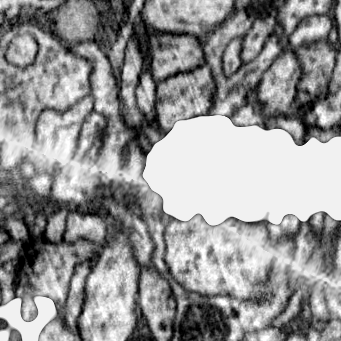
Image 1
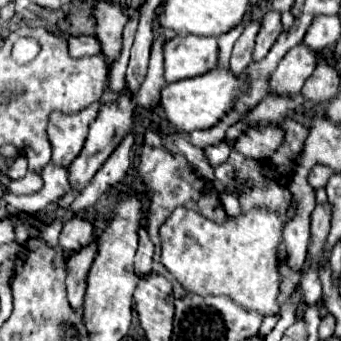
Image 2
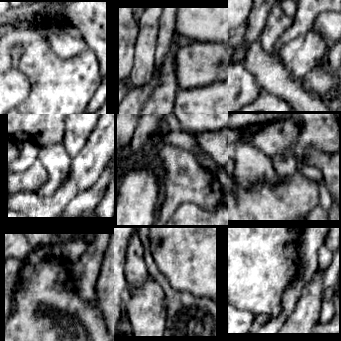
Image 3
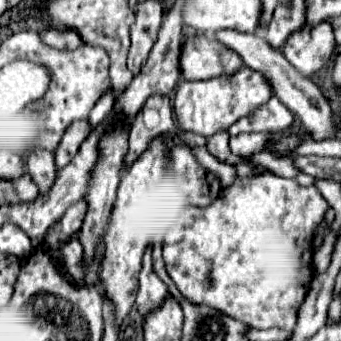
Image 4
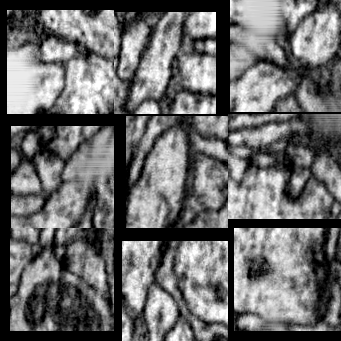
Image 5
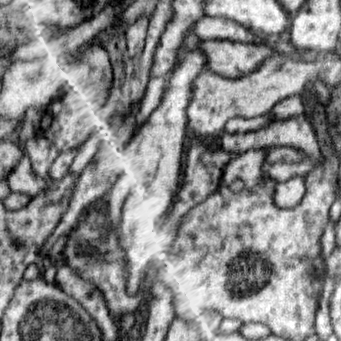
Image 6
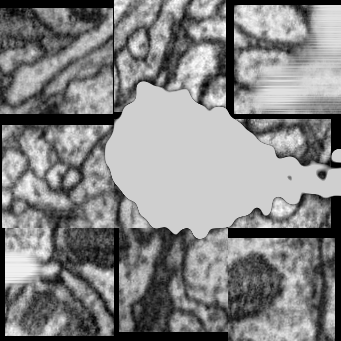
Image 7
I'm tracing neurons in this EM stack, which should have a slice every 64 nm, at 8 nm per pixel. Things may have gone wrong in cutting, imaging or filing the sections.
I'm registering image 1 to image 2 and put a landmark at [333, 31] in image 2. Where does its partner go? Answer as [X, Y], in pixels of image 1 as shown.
[328, 29]

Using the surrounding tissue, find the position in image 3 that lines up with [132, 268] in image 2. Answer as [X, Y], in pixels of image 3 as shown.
[121, 263]

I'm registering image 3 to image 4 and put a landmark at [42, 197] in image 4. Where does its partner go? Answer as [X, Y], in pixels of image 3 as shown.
[50, 186]

